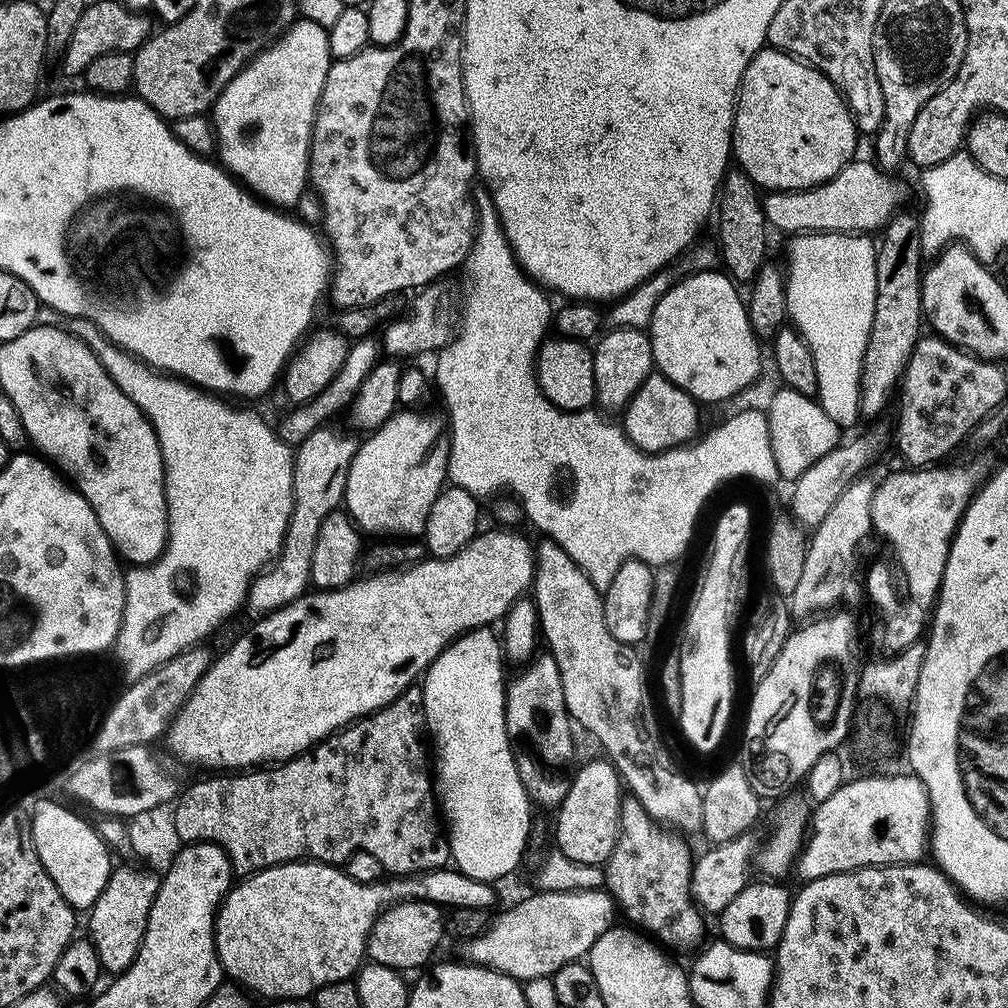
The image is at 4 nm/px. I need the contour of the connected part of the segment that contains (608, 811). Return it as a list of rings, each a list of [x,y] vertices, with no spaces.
[[[599,759],[575,769],[569,792],[555,813],[555,847],[574,862],[604,866],[612,856],[616,839],[620,837],[622,781],[620,773],[607,759]]]

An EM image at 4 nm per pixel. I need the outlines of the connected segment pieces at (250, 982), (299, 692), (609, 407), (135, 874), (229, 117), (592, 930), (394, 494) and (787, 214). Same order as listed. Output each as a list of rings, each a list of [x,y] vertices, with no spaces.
[[[317,860],[279,864],[241,879],[229,889],[216,915],[215,944],[220,964],[235,983],[264,998],[307,999],[324,985],[350,980],[360,970],[372,924],[385,909],[403,900],[430,901],[452,910],[490,910],[496,902],[495,887],[491,883],[472,879],[454,868],[384,879],[388,880],[360,882],[344,873],[341,867]]]
[[[483,532],[473,536],[459,552],[444,559],[425,558],[419,564],[410,564],[399,570],[380,570],[375,574],[368,574],[365,580],[356,578],[344,587],[334,588],[332,591],[312,590],[275,612],[261,615],[257,619],[260,621],[249,630],[248,636],[238,637],[220,657],[217,655],[211,661],[196,688],[181,705],[179,712],[172,717],[166,729],[168,748],[173,752],[169,753],[184,766],[197,764],[200,768],[208,768],[204,770],[252,770],[257,766],[290,760],[301,752],[307,752],[312,745],[319,744],[327,736],[351,724],[353,720],[369,716],[371,712],[377,712],[391,704],[423,677],[428,665],[438,658],[440,652],[453,640],[474,628],[495,625],[495,620],[497,619],[497,623],[507,616],[513,604],[531,589],[534,579],[533,541],[528,541],[516,532]]]
[[[638,328],[609,329],[593,349],[595,403],[607,413],[623,411],[633,394],[654,370],[651,337]]]
[[[113,867],[110,878],[92,903],[88,916],[88,931],[94,950],[105,973],[119,974],[130,967],[144,941],[150,918],[150,906],[160,889],[160,881],[151,871],[140,868]]]
[[[309,18],[297,19],[295,24],[292,24],[285,30],[283,36],[279,37],[275,42],[267,45],[263,50],[256,53],[252,60],[247,64],[241,72],[238,73],[231,82],[222,90],[222,94],[216,99],[214,107],[211,109],[210,116],[216,126],[216,143],[218,145],[219,163],[223,165],[227,171],[231,172],[235,179],[239,180],[243,187],[249,192],[255,194],[259,199],[267,202],[269,205],[275,206],[280,210],[291,209],[291,204],[296,204],[300,200],[300,195],[303,194],[304,188],[309,187],[310,181],[308,178],[308,151],[312,145],[312,124],[316,121],[316,108],[320,104],[320,95],[324,89],[326,82],[326,74],[328,68],[333,62],[332,47],[328,45],[329,29],[319,24],[317,20]]]
[[[585,888],[567,892],[550,892],[536,890],[533,896],[517,902],[513,908],[508,908],[500,917],[493,919],[484,931],[473,936],[471,940],[463,941],[463,959],[469,965],[481,964],[481,969],[500,973],[501,976],[512,976],[515,980],[527,982],[543,976],[552,978],[560,967],[583,961],[598,941],[599,936],[608,928],[613,927],[612,920],[618,916],[618,905],[607,891],[600,888]]]
[[[400,410],[393,414],[380,428],[371,433],[368,441],[361,443],[354,454],[354,462],[350,462],[350,474],[346,478],[346,490],[344,491],[343,507],[349,517],[363,530],[376,534],[394,534],[396,538],[416,538],[424,534],[427,516],[430,514],[430,506],[434,506],[434,498],[445,487],[446,477],[448,475],[448,436],[446,435],[446,424],[443,419],[436,416],[427,416],[420,410]]]
[[[853,159],[834,178],[800,192],[769,191],[763,197],[764,219],[773,229],[787,234],[809,232],[854,232],[872,234],[883,229],[901,207],[904,188],[891,180],[887,171],[881,170],[871,159]]]

